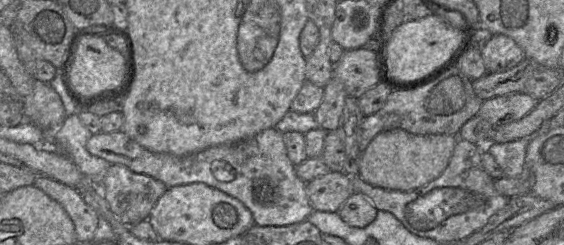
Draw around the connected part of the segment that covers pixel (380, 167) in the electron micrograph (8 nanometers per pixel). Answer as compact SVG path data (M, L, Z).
M396 128L377 134L359 160L359 175L368 184L389 190L411 191L436 179L447 167L457 135L416 135Z

